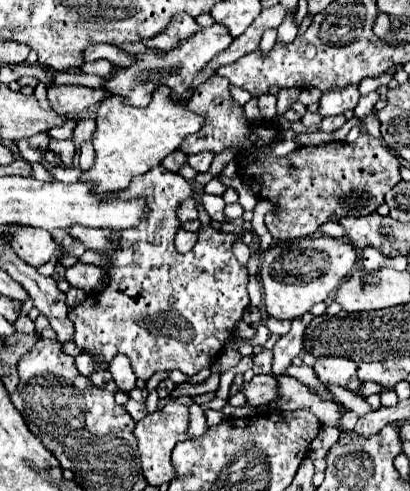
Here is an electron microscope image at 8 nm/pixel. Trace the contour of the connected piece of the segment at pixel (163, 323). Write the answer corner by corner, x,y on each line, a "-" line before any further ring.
153,167
147,171
147,175
143,175
143,179
135,179
127,191
119,191
117,195
123,199
145,195
147,203
151,203
151,215
147,217
147,223
133,227
131,231
121,231
123,243
119,247
109,245
109,231
71,227
69,233
87,249
107,251
113,261
113,267
107,271
107,287
95,293
95,299
93,295
87,295
83,303
69,309
69,319
75,325
77,347
81,347
87,355
93,357
93,361
99,361
101,365
109,365
117,355
127,355
133,373
143,381
151,379
159,371
169,369
179,369
185,375
195,375
201,369
209,369
213,359
223,353
227,341
233,335
235,323
241,319
243,311
249,305
249,273
231,253
235,235
215,231
213,227
201,227
197,245
189,253
181,255
175,249
175,233
181,227
177,209
185,199
193,195
193,189
179,173
167,171
165,167

